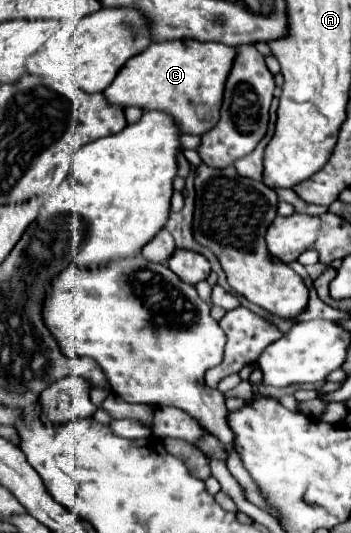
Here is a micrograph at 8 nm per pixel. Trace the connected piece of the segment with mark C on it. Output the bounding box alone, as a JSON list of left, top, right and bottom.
[105,39,237,135]

